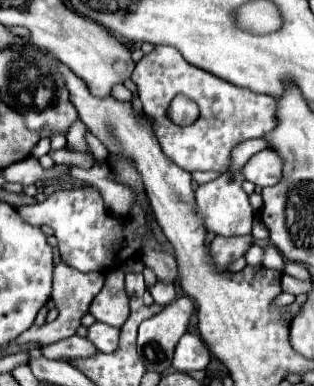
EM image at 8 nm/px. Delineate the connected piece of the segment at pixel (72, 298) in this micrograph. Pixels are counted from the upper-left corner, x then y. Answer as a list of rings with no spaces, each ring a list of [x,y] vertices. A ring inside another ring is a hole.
[[[61,261],[55,267],[55,271],[53,271],[53,295],[51,295],[51,299],[55,299],[55,307],[59,311],[57,319],[53,323],[45,323],[43,327],[33,325],[31,329],[27,329],[25,333],[19,335],[17,343],[23,345],[23,343],[29,343],[29,341],[39,341],[41,345],[51,345],[51,343],[57,343],[57,341],[63,341],[63,339],[73,337],[75,331],[77,331],[77,327],[81,325],[81,317],[85,313],[89,313],[89,305],[91,305],[93,297],[101,291],[103,281],[105,281],[105,275],[99,273],[99,271],[79,273],[77,269],[73,269],[73,267],[69,267],[69,265],[65,265]]]

